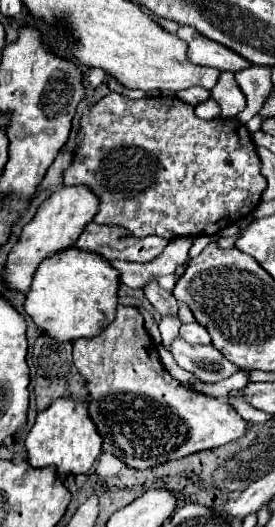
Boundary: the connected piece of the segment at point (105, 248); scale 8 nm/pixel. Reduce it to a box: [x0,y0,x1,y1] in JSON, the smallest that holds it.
[75,222,169,262]

